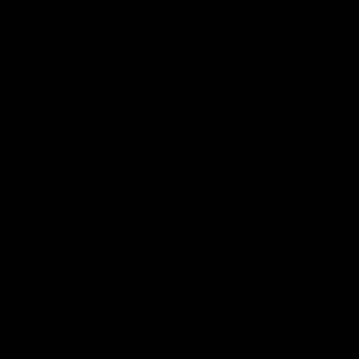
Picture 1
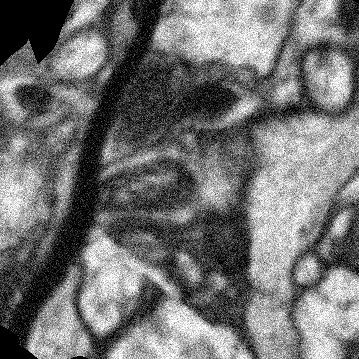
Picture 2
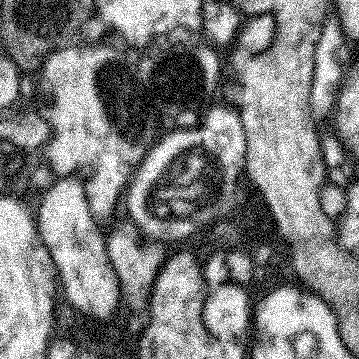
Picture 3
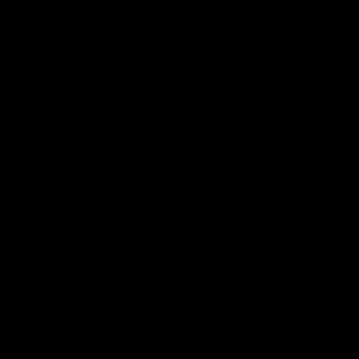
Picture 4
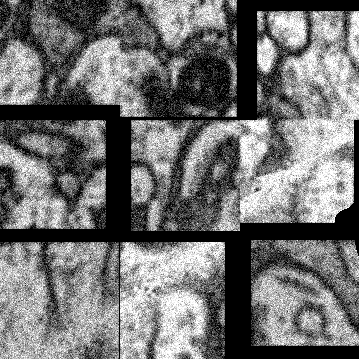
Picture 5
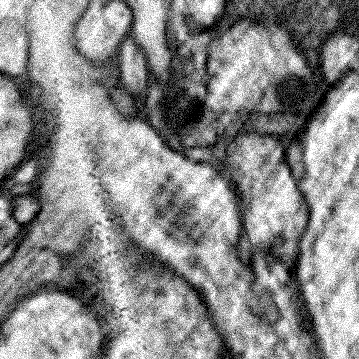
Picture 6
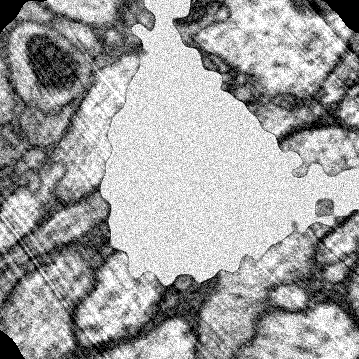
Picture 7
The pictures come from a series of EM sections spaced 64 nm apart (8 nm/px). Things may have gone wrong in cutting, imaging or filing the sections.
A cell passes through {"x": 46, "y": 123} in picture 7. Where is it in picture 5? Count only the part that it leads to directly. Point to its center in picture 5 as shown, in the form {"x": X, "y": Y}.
{"x": 68, "y": 185}

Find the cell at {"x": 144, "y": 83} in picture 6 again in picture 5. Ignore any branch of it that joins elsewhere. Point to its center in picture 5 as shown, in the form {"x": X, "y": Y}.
{"x": 263, "y": 54}

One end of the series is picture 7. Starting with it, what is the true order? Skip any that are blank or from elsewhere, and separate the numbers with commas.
7, 2, 3, 5, 6

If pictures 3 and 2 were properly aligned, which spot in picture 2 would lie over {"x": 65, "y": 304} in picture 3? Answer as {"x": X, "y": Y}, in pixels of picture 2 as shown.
{"x": 30, "y": 251}

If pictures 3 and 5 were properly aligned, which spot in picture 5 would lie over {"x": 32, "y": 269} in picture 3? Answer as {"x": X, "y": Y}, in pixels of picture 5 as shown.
{"x": 31, "y": 294}

